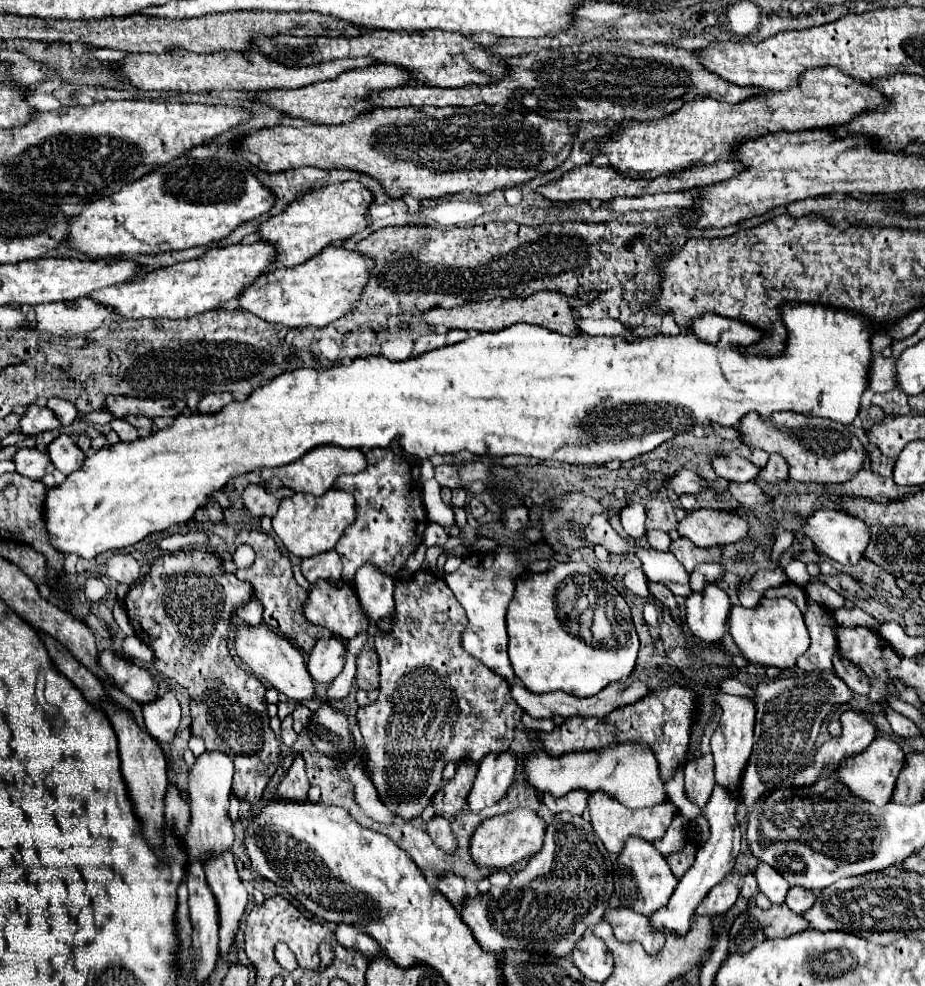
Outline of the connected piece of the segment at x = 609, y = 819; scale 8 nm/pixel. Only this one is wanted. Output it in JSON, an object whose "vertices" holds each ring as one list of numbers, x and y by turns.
{"vertices":[[595,791,595,793,589,795,589,811,591,811,591,825,593,825,595,833,603,841,605,849,613,855,619,855,623,851,623,843,631,835,641,837,645,841,661,839,665,835,667,827,671,825,673,817,675,817,675,807,671,803,655,805,655,807,649,807,649,809,627,809,617,799,611,799,609,795,605,795,603,791]]}

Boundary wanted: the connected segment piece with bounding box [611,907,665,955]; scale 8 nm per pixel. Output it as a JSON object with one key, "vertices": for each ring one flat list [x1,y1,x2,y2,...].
{"vertices":[[627,907,613,909,613,933,623,943,641,943,649,955,657,955,665,943,663,933,653,933,649,917,643,917]]}

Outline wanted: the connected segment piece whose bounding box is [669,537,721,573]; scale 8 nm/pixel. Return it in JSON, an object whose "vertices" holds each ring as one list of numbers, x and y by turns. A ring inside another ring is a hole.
{"vertices":[[679,537,671,541,669,551,675,555,675,559,685,567,687,573,691,573,697,565,701,563,717,563,721,557,721,547,711,547,711,549,701,549,695,547,689,539]]}

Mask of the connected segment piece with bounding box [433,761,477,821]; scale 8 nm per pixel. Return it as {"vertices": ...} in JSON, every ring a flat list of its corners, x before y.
{"vertices":[[465,761,463,765,459,763,455,777,449,783,445,783,433,799,435,815,451,821,465,807,467,795,471,791,471,783,475,779,475,773,477,773,475,763,471,763,471,761]]}

